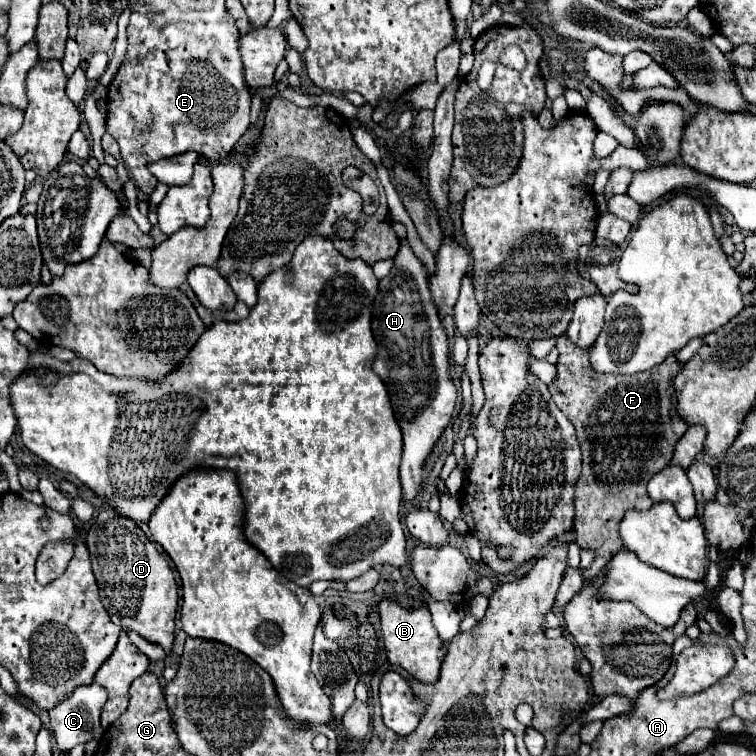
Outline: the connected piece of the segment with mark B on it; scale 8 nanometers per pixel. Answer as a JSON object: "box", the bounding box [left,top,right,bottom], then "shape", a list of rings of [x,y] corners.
{"box":[380,599,446,683],"shape":[[[384,599],[380,603],[380,619],[382,619],[382,633],[386,643],[388,661],[406,669],[412,677],[422,683],[434,683],[440,677],[440,667],[446,657],[446,645],[442,643],[436,627],[432,625],[428,607],[420,609],[404,609],[394,601]]]}

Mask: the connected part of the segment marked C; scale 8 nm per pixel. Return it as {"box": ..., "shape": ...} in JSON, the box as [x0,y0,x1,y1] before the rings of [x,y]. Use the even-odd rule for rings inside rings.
{"box":[50,683,108,753],"shape":[[[96,683],[82,685],[72,693],[72,697],[68,697],[66,701],[62,701],[60,705],[56,705],[50,711],[50,731],[52,731],[52,737],[54,737],[60,753],[68,753],[78,743],[86,743],[90,739],[100,739],[100,735],[104,733],[104,729],[100,727],[100,709],[106,703],[106,699],[108,699],[108,695],[106,695],[104,687],[100,687]]]}

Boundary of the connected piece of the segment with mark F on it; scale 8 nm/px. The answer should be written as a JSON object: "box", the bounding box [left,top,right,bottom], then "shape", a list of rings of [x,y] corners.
{"box":[548,335,688,583],"shape":[[[566,335],[556,339],[556,347],[560,351],[556,363],[558,375],[548,387],[558,409],[574,425],[582,449],[582,475],[574,487],[574,533],[580,549],[594,551],[592,565],[582,569],[588,583],[598,577],[614,551],[624,549],[618,535],[622,515],[628,509],[646,511],[652,507],[646,485],[670,463],[674,445],[688,429],[676,413],[676,397],[672,389],[672,379],[682,365],[670,355],[660,367],[644,373],[598,375],[590,369],[588,349],[574,345]]]}

